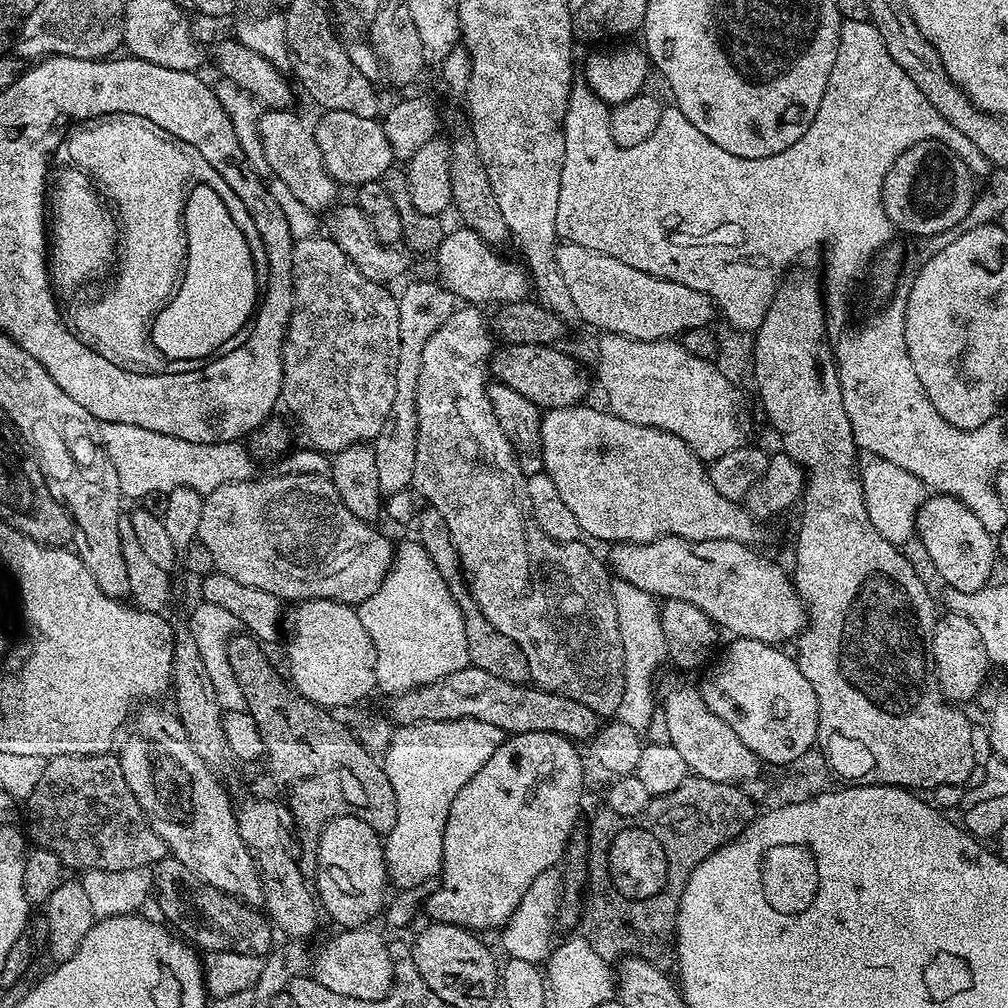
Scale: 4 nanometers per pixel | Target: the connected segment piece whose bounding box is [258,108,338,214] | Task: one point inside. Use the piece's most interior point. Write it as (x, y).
(290, 145)

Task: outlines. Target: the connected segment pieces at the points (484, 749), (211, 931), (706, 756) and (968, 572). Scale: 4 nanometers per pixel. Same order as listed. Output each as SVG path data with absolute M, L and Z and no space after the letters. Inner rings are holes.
M451 720L406 724L397 727L382 755L382 767L394 786L396 821L386 833L384 866L388 879L397 889L412 888L432 877L439 877L442 838L446 818L458 790L490 762L490 754L506 739L506 734L490 722Z
M171 858L159 860L152 865L150 871L154 904L156 900L161 914L165 916L163 919L197 949L205 953L237 952L263 957L273 947L273 925L261 911L256 912L258 910L255 907L219 892L214 886L204 884L177 860Z
M676 688L662 696L662 712L664 708L664 728L668 731L667 743L682 754L689 773L693 776L710 778L710 782L723 784L740 784L757 775L758 761L750 746L742 743L742 738L702 702L699 691L692 688Z
M932 494L925 499L924 503L920 505L920 509L918 510L918 514L916 515L916 536L918 537L918 541L920 540L920 544L924 547L924 552L926 555L932 559L932 564L936 567L936 572L941 576L942 579L945 580L946 583L949 584L951 591L953 593L958 592L973 592L974 590L978 590L979 588L985 587L989 583L988 580L992 576L992 567L995 566L996 562L998 563L998 551L997 545L994 543L993 533L990 533L986 530L986 526L982 526L982 522L978 522L978 518L974 518L974 514L969 510L968 507L961 502L961 500L957 500L955 496L945 496L943 494Z

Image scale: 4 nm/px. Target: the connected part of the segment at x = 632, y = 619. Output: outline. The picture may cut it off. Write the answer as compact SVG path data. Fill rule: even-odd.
M619 578L611 581L614 610L618 614L618 634L622 634L622 654L624 655L624 689L622 702L618 702L615 719L635 730L639 734L646 733L652 724L652 711L657 711L658 700L652 697L652 688L648 679L655 668L660 668L668 660L666 634L662 634L662 622L657 597L646 594L646 590L638 590L638 586L630 586L630 582Z

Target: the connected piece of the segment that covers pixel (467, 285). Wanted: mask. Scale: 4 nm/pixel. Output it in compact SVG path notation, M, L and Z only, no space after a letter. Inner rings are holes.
M463 226L445 231L442 242L434 254L436 268L440 271L439 283L443 284L457 301L468 306L500 306L525 299L530 292L530 277L523 263L515 264L496 253L497 249L474 230Z

